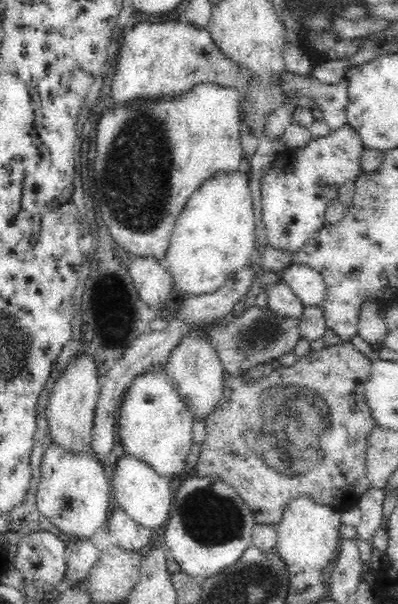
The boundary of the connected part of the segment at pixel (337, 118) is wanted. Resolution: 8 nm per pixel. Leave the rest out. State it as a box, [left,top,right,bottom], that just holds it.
[282,72,348,132]

